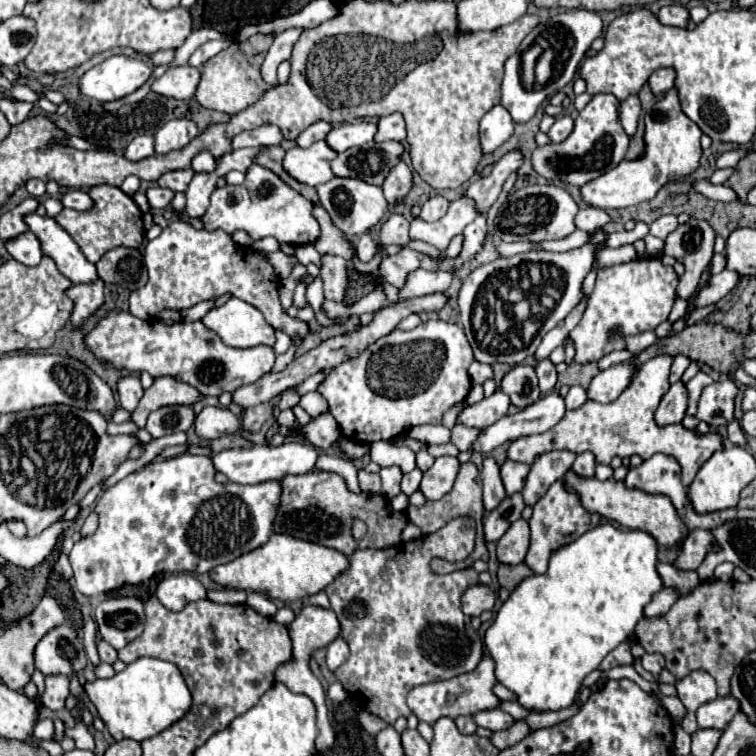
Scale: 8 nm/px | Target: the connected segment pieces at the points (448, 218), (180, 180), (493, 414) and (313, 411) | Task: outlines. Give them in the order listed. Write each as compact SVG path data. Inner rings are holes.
M460 196L458 200L454 200L450 204L446 216L436 222L412 218L410 236L412 236L412 240L422 240L422 242L436 246L438 250L446 250L452 236L460 234L476 216L480 216L476 202L468 196Z
M176 170L176 172L166 172L164 176L160 176L160 180L156 182L162 188L170 188L174 192L184 192L190 184L190 180L194 178L196 172L192 170Z
M496 390L492 396L488 396L484 400L480 400L478 404L462 410L458 420L464 426L482 430L482 428L494 424L496 420L500 420L502 416L506 416L508 406L510 406L510 398L502 390Z
M304 394L302 400L300 400L300 406L310 416L318 416L320 412L328 412L328 402L320 394Z

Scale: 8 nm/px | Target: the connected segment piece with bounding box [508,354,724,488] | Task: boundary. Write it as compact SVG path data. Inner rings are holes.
M662 354L646 364L640 366L640 370L634 372L630 380L630 388L626 388L618 400L610 404L600 404L588 400L578 410L566 410L564 418L552 426L550 430L542 434L522 436L514 440L508 448L508 458L524 464L532 464L540 454L552 452L552 450L568 450L574 454L580 452L592 452L596 456L596 464L610 464L614 456L626 458L632 454L638 454L642 458L650 458L654 452L662 452L666 456L674 456L682 466L682 484L688 488L694 476L698 474L700 466L716 452L724 448L722 436L718 432L706 432L696 434L696 430L688 430L682 424L672 426L660 426L654 420L654 410L658 408L660 398L668 392L668 374L670 374L672 356Z

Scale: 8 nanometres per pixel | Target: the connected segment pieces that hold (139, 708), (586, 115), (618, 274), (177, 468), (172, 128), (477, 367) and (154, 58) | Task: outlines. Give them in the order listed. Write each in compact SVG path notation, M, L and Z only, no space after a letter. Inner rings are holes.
M138 658L114 678L96 678L94 682L86 684L86 694L114 740L148 740L186 716L192 706L192 696L180 670L172 662L158 658Z
M596 94L578 114L572 134L560 144L540 146L532 152L534 170L548 180L562 180L574 186L584 186L586 182L602 176L616 168L628 150L630 138L624 132L618 118L618 100L612 94Z
M640 258L640 260L602 268L598 272L594 292L588 300L588 308L580 324L568 334L576 348L574 360L578 364L586 364L600 360L604 354L626 348L622 338L618 340L606 338L606 332L614 326L620 328L624 336L634 336L654 330L660 322L668 318L670 308L676 300L676 288L678 288L678 276L674 268L664 266L658 258Z
M180 454L168 460L154 460L142 470L128 474L116 486L108 488L96 502L94 512L100 518L96 534L80 538L72 552L70 564L74 568L76 588L84 596L96 596L100 592L116 590L124 584L140 584L162 572L192 572L204 574L220 564L228 564L242 554L248 554L264 546L274 534L274 518L282 496L280 482L264 484L218 484L214 480L214 464L208 456Z
M176 118L156 132L156 154L164 154L186 146L198 134L198 126L188 118Z
M474 360L474 362L470 364L468 374L470 374L470 378L472 378L474 384L482 384L486 378L492 378L492 376L494 376L494 374L492 374L492 368L490 368L488 364L484 364L484 362L478 362L478 360Z
M158 50L154 54L148 54L148 58L150 58L150 66L152 68L158 66L158 64L168 64L174 58L174 50Z

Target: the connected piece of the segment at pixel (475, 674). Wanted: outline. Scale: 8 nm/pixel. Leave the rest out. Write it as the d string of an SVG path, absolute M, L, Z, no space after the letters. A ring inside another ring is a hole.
M488 654L482 656L480 664L468 672L454 676L450 680L440 680L440 682L430 682L424 686L416 686L408 694L408 708L414 712L414 716L430 726L434 726L440 718L458 718L458 716L474 716L476 712L482 710L494 710L500 706L500 698L494 694L494 686L498 684L494 670L492 670L492 658Z

